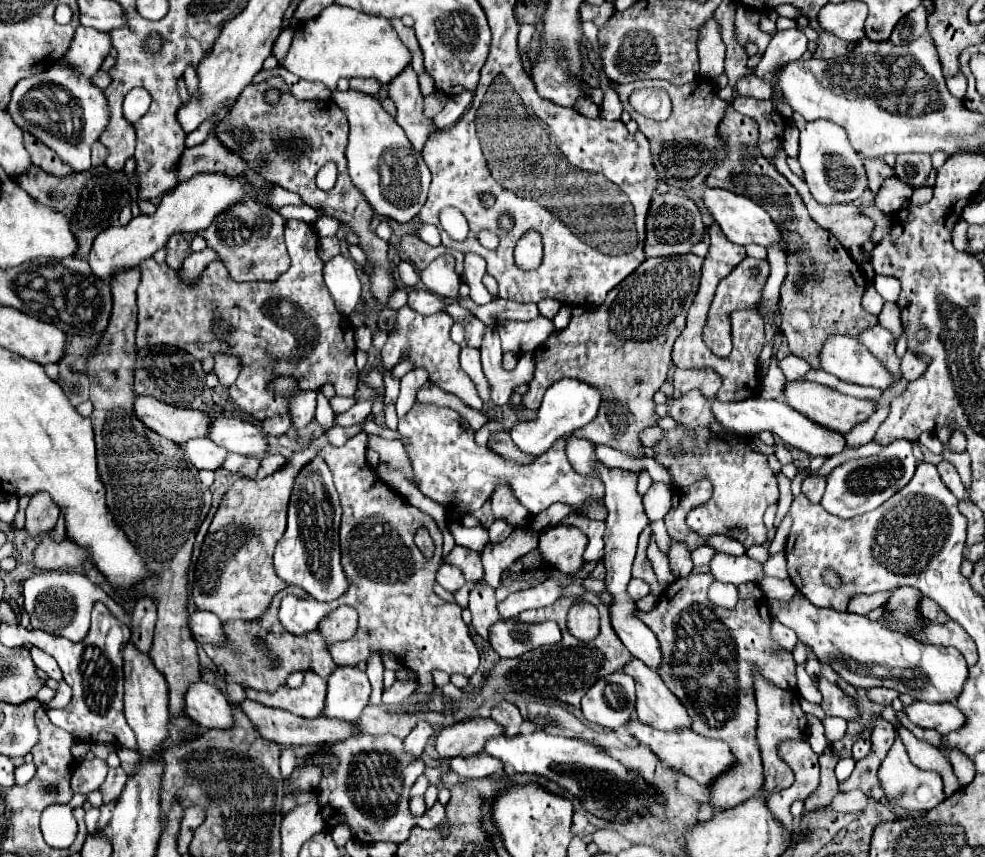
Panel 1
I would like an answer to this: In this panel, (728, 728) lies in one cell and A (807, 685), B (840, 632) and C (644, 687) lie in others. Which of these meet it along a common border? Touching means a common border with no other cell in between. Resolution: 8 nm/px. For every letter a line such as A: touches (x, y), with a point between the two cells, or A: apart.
A: touches (796, 679)
B: touches (768, 610)
C: touches (676, 697)

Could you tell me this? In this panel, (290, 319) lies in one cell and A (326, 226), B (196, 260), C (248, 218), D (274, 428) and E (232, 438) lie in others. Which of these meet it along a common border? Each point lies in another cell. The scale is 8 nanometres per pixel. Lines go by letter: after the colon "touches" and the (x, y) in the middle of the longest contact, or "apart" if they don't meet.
A: touches (315, 231)
B: touches (199, 277)
C: touches (262, 280)
D: touches (274, 415)
E: touches (253, 420)

